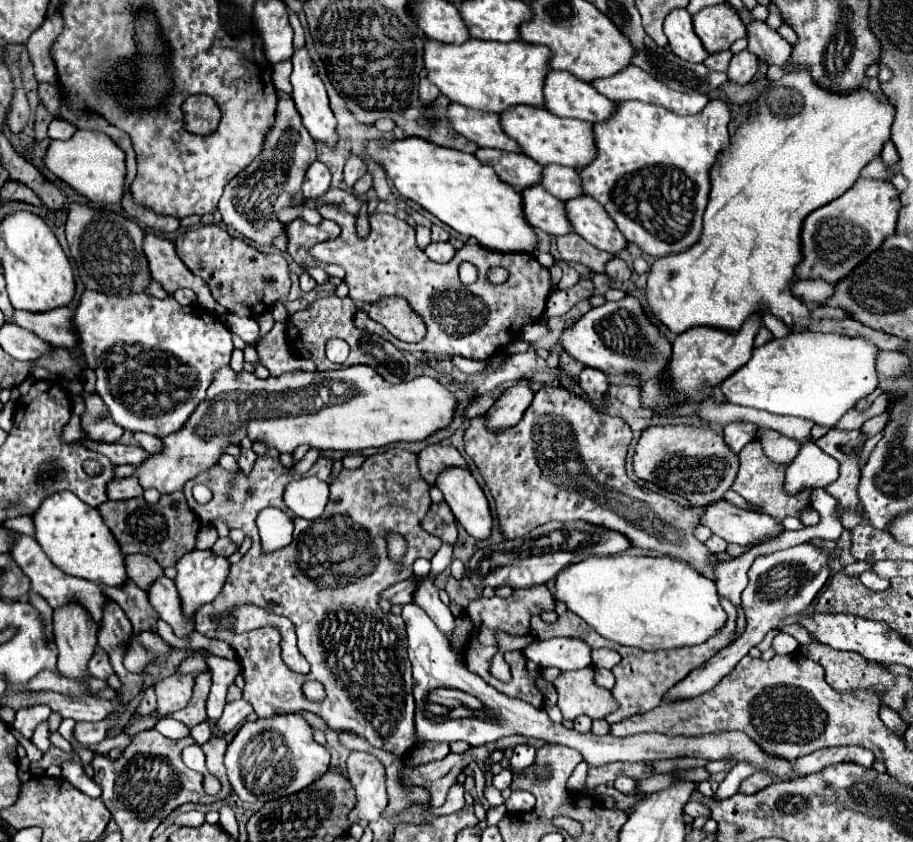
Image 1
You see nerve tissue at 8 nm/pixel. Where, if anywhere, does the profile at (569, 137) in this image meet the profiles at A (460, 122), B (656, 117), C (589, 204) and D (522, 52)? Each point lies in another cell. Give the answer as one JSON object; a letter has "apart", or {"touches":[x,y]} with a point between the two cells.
{"A":{"touches":[508,135]},"B":{"touches":[595,150]},"C":"apart","D":{"touches":[519,104]}}

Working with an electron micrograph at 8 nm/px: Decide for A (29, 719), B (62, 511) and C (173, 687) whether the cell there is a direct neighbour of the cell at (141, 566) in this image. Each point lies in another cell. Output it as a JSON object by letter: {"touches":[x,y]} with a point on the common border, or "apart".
{"A":"apart","B":{"touches":[125,568]},"C":"apart"}

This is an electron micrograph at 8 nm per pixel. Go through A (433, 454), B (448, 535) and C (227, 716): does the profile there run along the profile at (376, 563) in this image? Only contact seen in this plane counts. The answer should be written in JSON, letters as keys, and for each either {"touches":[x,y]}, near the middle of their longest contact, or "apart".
{"A":{"touches":[420,473]},"B":{"touches":[428,531]},"C":{"touches":[249,703]}}

